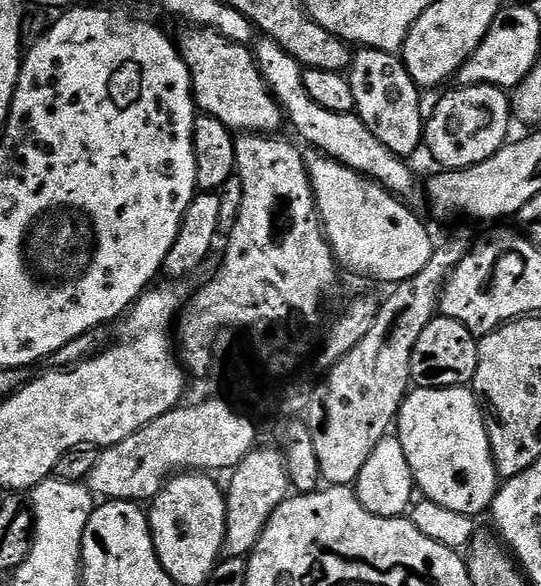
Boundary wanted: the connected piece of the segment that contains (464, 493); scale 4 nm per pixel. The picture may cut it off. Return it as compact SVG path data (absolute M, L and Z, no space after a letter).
M468 386L413 389L400 406L394 434L402 444L402 452L406 452L406 464L410 464L415 489L422 491L427 501L442 504L442 508L450 508L450 512L473 516L480 516L483 510L485 513L491 507L498 489L498 475L492 459L486 415Z

